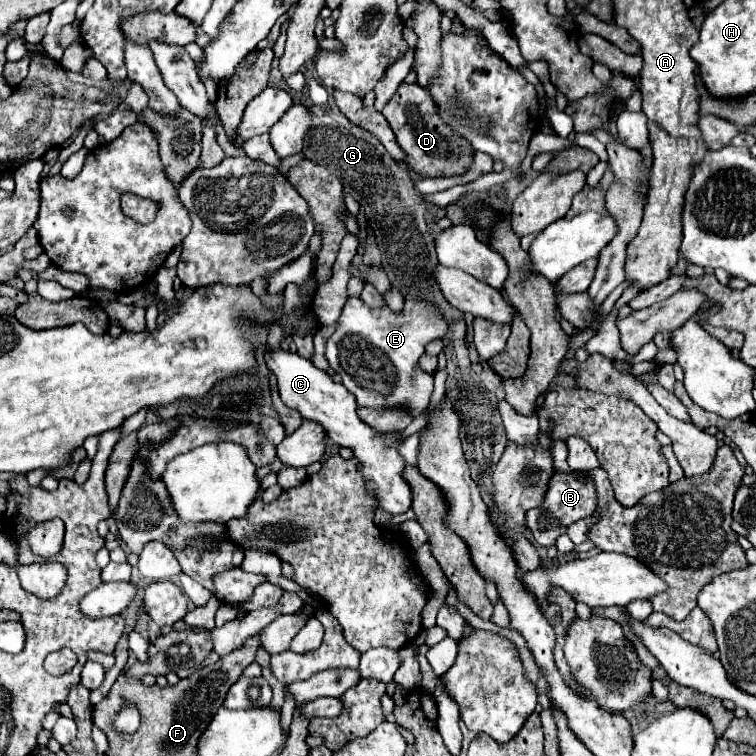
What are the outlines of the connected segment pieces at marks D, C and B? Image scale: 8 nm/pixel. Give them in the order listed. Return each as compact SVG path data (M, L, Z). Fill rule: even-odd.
M402 83L398 87L396 95L384 107L384 117L390 123L400 149L404 151L402 163L406 163L418 175L452 177L452 175L464 175L472 167L474 149L470 149L470 145L466 145L466 141L462 141L462 145L460 145L458 133L454 133L454 129L450 129L438 117L438 107L434 105L434 101L430 101L430 93L426 93L418 83L412 83L412 85ZM460 147L462 147L462 153L460 153Z
M266 349L264 361L276 377L278 393L284 405L296 409L308 421L320 423L326 437L330 437L336 445L354 449L354 457L360 461L360 473L368 477L366 487L378 497L378 505L390 511L392 515L406 513L410 509L412 499L410 487L402 477L406 463L396 451L396 445L400 443L398 435L382 435L366 423L362 423L356 415L356 399L350 393L346 393L346 387L342 383L334 383L326 371L316 369L308 359L300 357L298 353L284 349Z
M570 471L570 473L558 473L550 477L550 485L546 489L546 497L542 505L526 511L526 529L532 533L538 545L542 547L552 547L554 541L566 531L568 525L576 523L578 519L590 517L596 511L596 491L594 491L594 481L590 481L590 471Z

